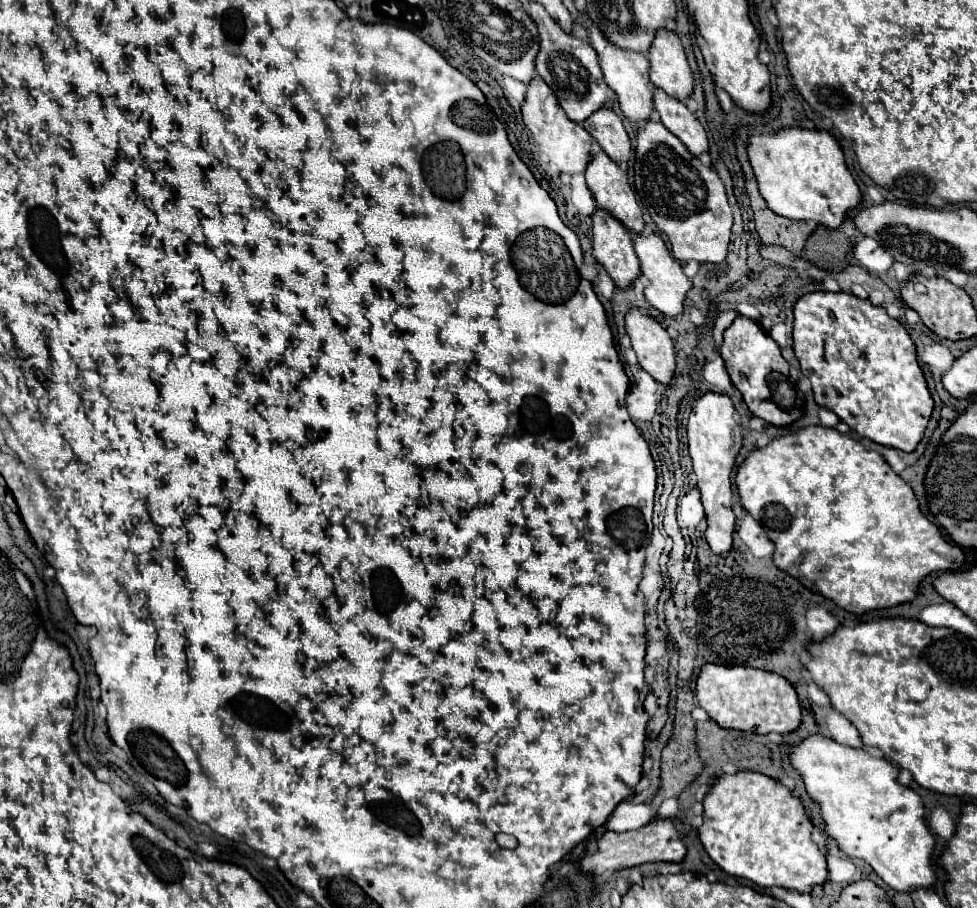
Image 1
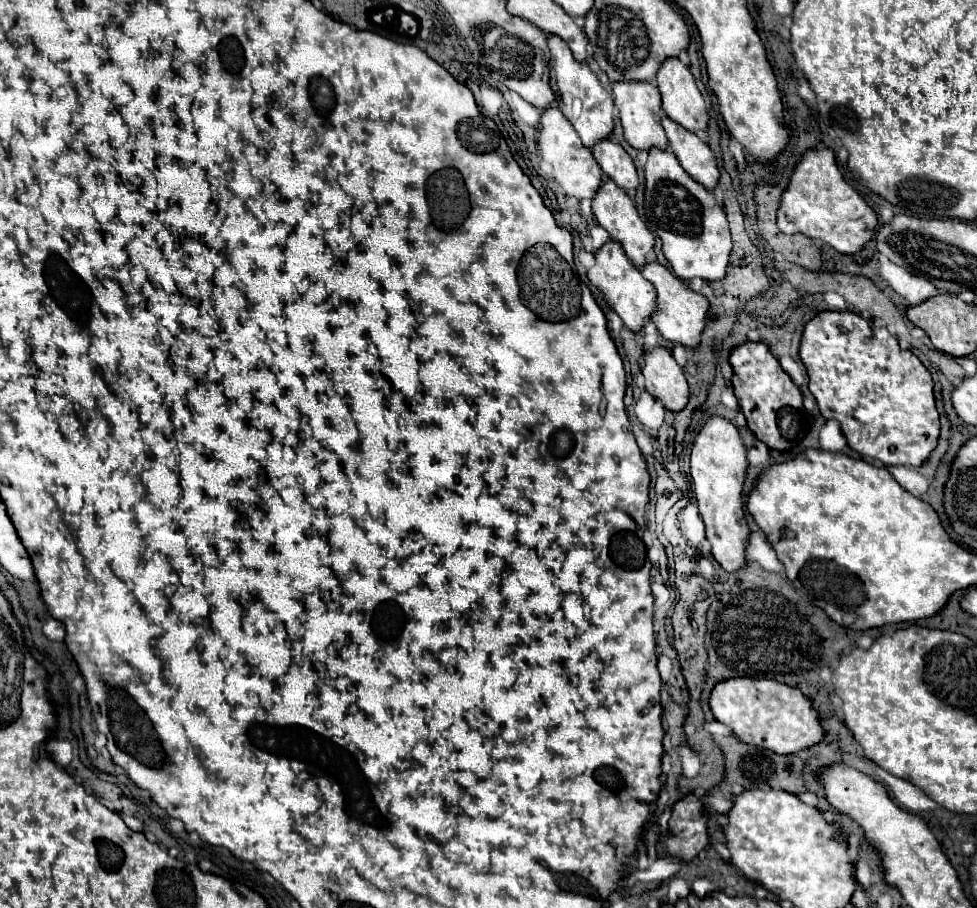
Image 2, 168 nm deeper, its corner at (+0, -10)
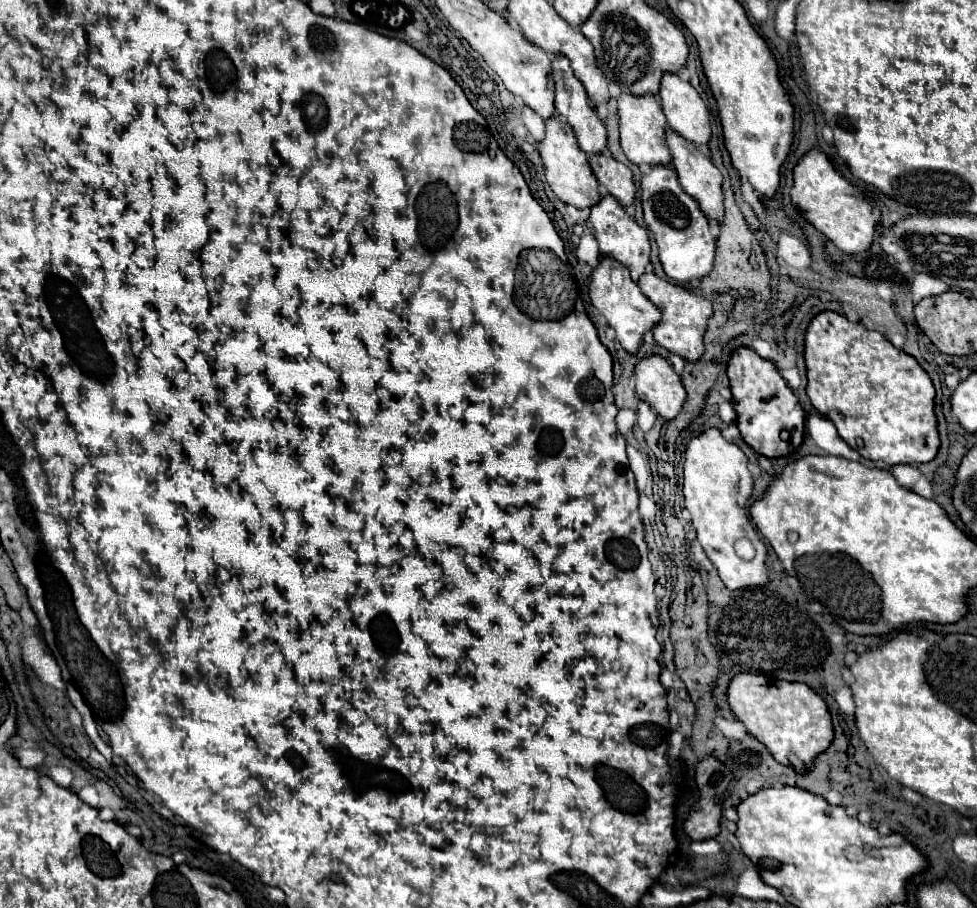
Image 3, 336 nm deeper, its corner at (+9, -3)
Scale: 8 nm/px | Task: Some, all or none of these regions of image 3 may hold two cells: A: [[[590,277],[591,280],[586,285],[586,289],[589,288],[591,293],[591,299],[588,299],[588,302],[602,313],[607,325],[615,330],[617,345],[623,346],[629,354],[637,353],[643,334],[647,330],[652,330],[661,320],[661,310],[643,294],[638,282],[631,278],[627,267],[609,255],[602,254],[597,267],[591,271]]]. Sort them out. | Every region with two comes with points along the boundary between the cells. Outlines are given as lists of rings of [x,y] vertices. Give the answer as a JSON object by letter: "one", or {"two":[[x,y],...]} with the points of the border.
{"A":"one"}

